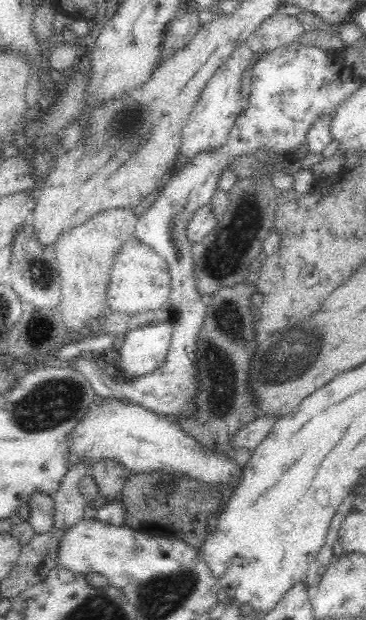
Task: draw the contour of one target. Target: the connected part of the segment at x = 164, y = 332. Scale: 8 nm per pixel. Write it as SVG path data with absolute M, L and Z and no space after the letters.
M161 322L131 330L127 334L120 348L120 363L128 379L149 376L159 368L169 350L172 328L169 322Z

